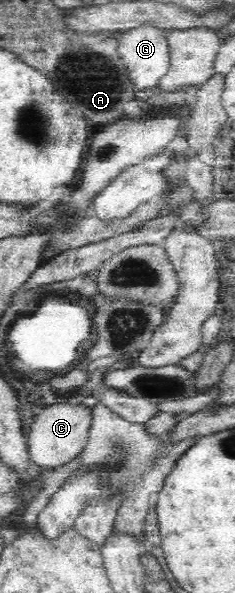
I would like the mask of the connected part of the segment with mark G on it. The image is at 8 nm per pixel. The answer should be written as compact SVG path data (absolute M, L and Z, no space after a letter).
M144 25L135 29L128 29L118 34L119 55L124 60L125 65L129 68L129 78L137 89L156 89L159 80L167 75L170 66L170 51L168 42L168 31Z

